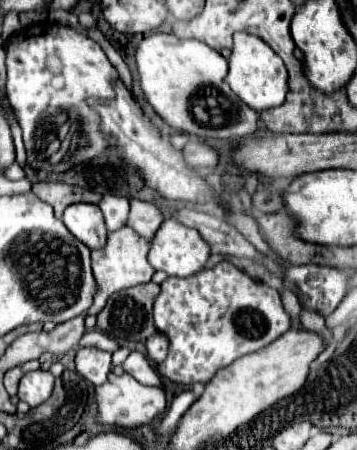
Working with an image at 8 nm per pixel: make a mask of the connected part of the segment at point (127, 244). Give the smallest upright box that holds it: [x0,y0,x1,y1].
[86,226,154,316]

